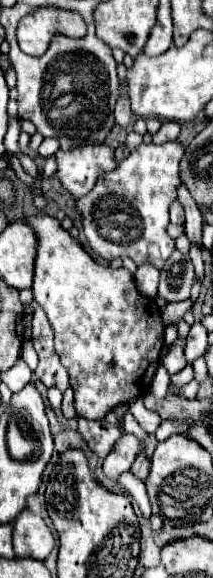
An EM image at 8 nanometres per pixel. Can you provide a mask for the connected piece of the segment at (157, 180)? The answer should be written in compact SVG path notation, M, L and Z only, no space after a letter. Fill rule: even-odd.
M179 140L165 144L141 144L115 170L103 172L93 190L83 198L77 198L75 210L81 216L83 232L91 250L111 262L115 258L131 258L137 266L153 264L163 268L167 258L175 250L175 240L167 234L169 204L175 200L179 178L179 164L185 148Z

